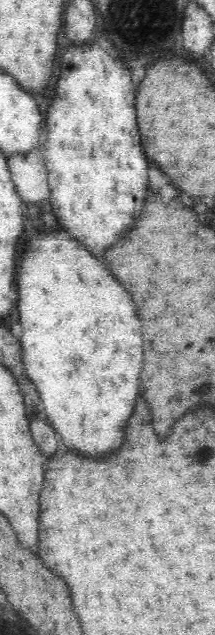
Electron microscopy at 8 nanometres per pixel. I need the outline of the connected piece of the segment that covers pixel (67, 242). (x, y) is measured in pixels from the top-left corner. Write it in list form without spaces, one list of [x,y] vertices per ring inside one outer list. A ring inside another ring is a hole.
[[[66,232],[46,234],[26,242],[16,274],[18,316],[22,326],[21,349],[25,373],[42,401],[42,416],[60,434],[64,446],[102,454],[122,442],[122,426],[134,410],[142,370],[142,326],[130,294],[82,244]]]

